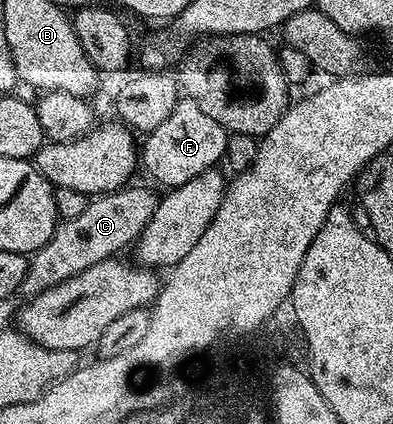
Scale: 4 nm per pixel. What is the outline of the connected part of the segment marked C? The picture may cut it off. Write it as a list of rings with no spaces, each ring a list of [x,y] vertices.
[[[127,186],[118,192],[95,196],[76,218],[61,221],[52,238],[48,238],[48,242],[29,257],[26,277],[22,279],[21,295],[24,294],[26,298],[39,296],[44,290],[88,270],[88,266],[96,266],[96,262],[117,257],[121,248],[129,244],[131,247],[157,210],[160,199],[159,193],[153,192],[153,187],[134,187]]]

